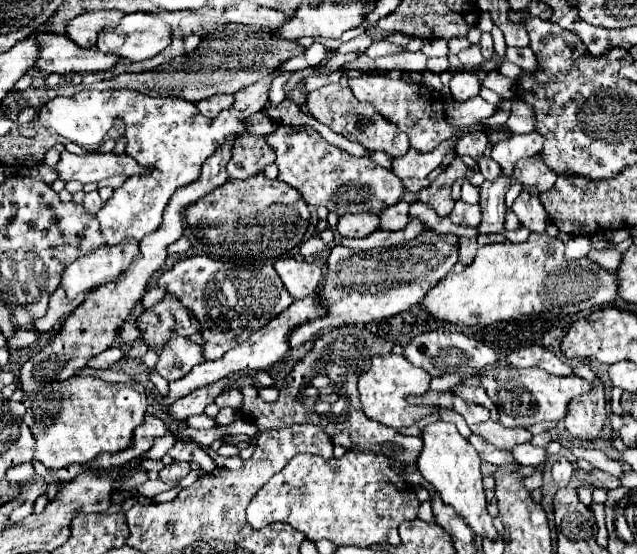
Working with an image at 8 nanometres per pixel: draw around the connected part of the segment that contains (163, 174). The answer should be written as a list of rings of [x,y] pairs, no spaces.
[[[317,44],[307,48],[303,52],[303,56],[289,58],[275,72],[267,74],[259,82],[239,90],[235,94],[235,104],[229,110],[223,110],[213,120],[201,116],[199,110],[195,108],[195,104],[191,104],[187,100],[159,98],[159,96],[151,98],[151,96],[143,96],[137,90],[121,88],[103,90],[103,92],[101,90],[81,90],[73,98],[59,96],[55,100],[49,100],[41,108],[37,122],[41,126],[53,128],[57,134],[61,134],[63,138],[67,138],[79,146],[97,148],[99,136],[107,134],[113,120],[115,118],[125,120],[125,124],[127,124],[127,150],[125,152],[131,158],[135,158],[141,166],[153,164],[155,168],[147,174],[147,180],[135,180],[135,182],[131,182],[131,186],[129,186],[129,182],[125,182],[123,188],[115,190],[115,194],[99,210],[97,220],[101,224],[101,234],[105,236],[107,244],[117,244],[125,236],[133,236],[133,238],[141,240],[145,234],[151,234],[159,228],[163,212],[165,212],[173,192],[199,178],[201,164],[205,162],[205,158],[209,158],[209,154],[213,154],[213,150],[217,150],[217,146],[221,146],[221,142],[225,142],[225,134],[241,136],[243,134],[241,120],[251,116],[253,112],[259,112],[265,108],[265,104],[269,102],[271,82],[277,76],[297,72],[301,68],[309,68],[309,66],[313,66],[313,62],[317,64]]]

